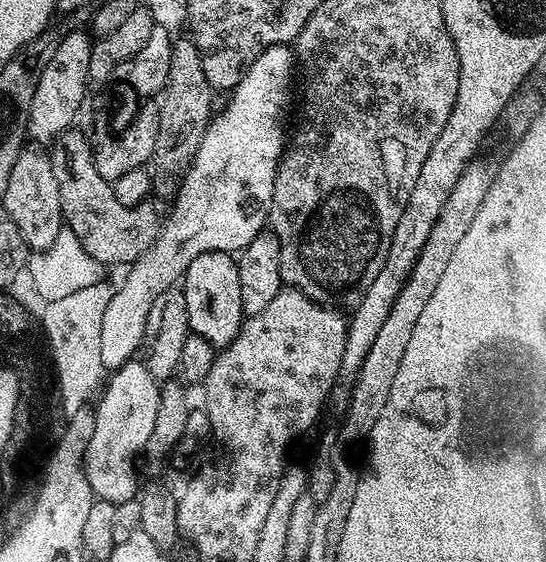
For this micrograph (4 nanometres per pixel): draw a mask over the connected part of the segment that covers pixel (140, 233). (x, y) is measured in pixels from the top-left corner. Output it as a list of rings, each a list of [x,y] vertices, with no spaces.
[[[70,127],[51,142],[53,153],[48,154],[53,164],[55,178],[59,183],[59,203],[62,204],[64,224],[69,226],[79,239],[83,249],[99,264],[108,267],[128,267],[137,261],[159,232],[157,213],[149,203],[124,205],[115,199],[110,182],[99,175],[93,158],[94,146],[77,130]]]

